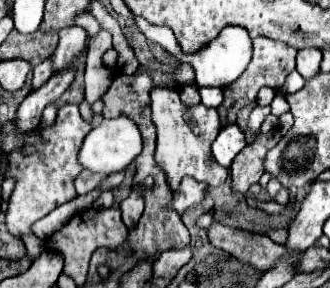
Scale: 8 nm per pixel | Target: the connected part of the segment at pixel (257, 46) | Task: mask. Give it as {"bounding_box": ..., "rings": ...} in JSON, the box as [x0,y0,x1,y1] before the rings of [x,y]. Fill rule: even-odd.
{"bounding_box":[217,37,298,127],"rings":[[[266,37],[254,39],[254,57],[252,57],[250,65],[248,65],[246,71],[238,77],[238,81],[234,81],[232,85],[228,85],[228,87],[224,89],[224,100],[217,108],[220,116],[220,125],[226,127],[226,125],[230,125],[230,123],[236,123],[236,121],[230,121],[228,119],[228,113],[231,107],[233,105],[236,105],[236,107],[244,107],[244,105],[248,105],[248,103],[254,103],[254,101],[256,101],[256,93],[260,91],[260,87],[264,87],[264,85],[266,85],[266,87],[274,87],[274,89],[282,87],[282,83],[286,81],[288,73],[296,69],[296,63],[294,63],[296,53],[298,53],[298,49],[292,49],[292,47],[284,45],[282,41],[268,41]]]}

